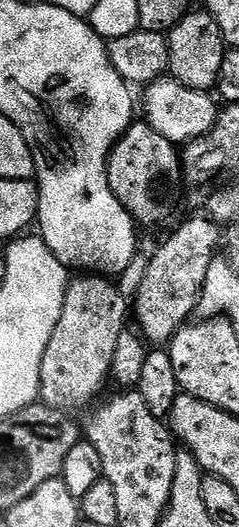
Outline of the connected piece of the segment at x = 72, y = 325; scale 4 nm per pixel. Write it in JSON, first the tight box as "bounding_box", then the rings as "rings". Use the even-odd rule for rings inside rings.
{"bounding_box":[38,276,128,412],"rings":[[[78,276],[69,283],[64,296],[64,308],[60,312],[60,320],[52,332],[52,340],[48,340],[48,348],[44,348],[44,360],[40,364],[40,388],[38,393],[45,405],[75,412],[82,410],[94,394],[105,388],[110,378],[112,360],[116,352],[116,340],[120,340],[120,332],[128,322],[128,302],[122,299],[122,294],[113,286],[106,276]]]}

